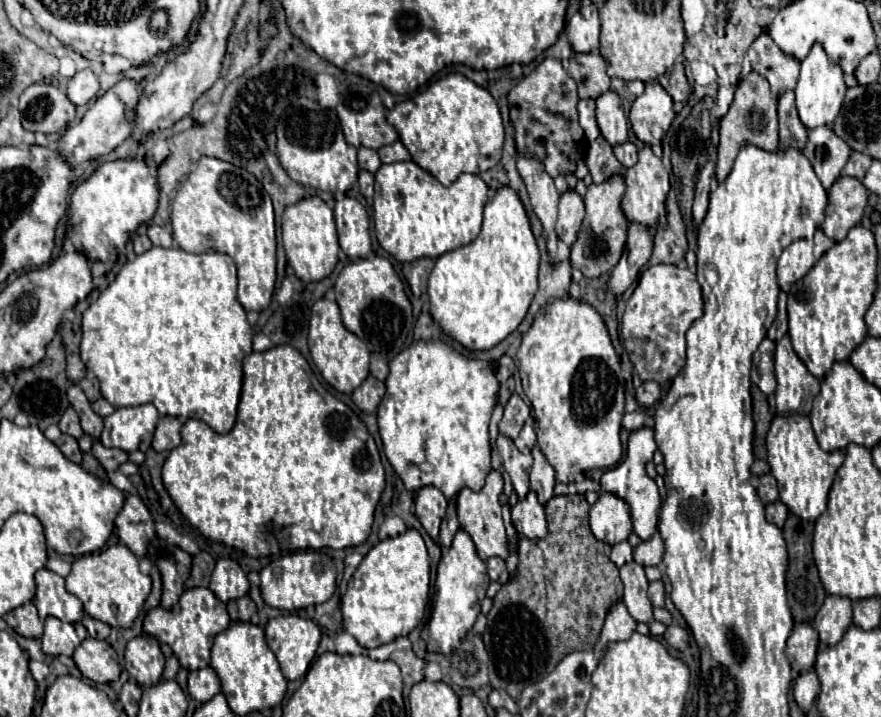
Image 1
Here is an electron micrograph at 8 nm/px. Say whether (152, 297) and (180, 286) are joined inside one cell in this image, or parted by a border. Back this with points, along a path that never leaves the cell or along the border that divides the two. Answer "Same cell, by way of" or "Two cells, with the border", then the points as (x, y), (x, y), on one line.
Same cell, by way of (164, 289)

